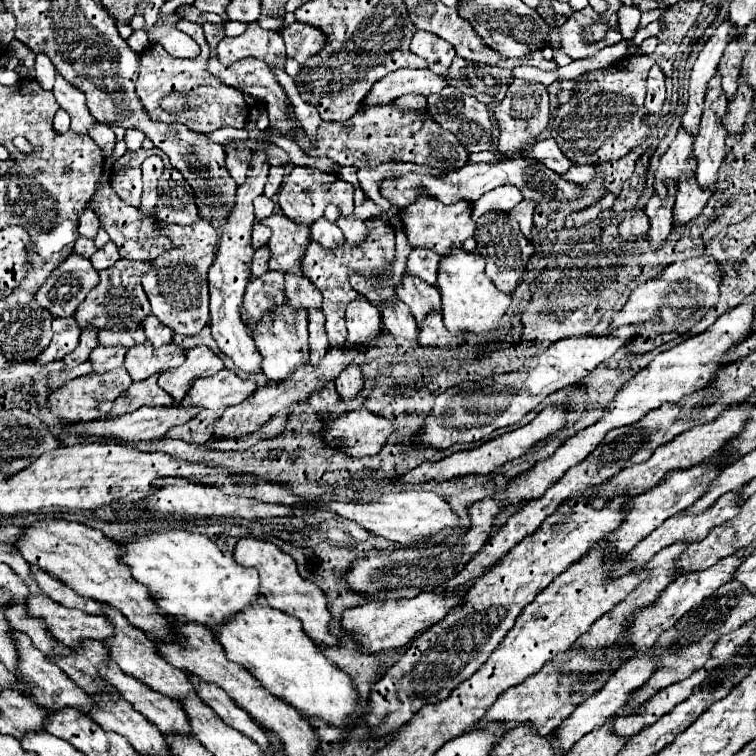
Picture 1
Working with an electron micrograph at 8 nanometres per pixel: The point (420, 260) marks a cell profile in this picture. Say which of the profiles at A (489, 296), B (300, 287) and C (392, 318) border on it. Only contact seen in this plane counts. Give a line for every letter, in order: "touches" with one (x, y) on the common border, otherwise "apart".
A: touches (437, 270)
B: apart
C: apart

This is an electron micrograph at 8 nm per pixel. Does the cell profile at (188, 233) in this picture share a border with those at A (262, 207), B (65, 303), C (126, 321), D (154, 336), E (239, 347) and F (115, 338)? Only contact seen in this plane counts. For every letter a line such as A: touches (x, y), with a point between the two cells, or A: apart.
A: apart
B: apart
C: touches (144, 289)
D: touches (162, 322)
E: touches (207, 276)
F: apart

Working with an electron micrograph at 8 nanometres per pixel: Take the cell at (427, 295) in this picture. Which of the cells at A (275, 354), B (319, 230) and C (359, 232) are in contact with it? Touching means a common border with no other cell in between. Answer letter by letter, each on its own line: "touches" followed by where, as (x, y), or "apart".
A: apart
B: apart
C: apart

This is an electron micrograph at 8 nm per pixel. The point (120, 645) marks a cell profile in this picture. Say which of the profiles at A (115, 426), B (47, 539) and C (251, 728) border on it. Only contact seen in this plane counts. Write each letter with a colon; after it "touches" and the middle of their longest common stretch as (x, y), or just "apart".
A: apart
B: touches (129, 622)
C: touches (190, 682)

